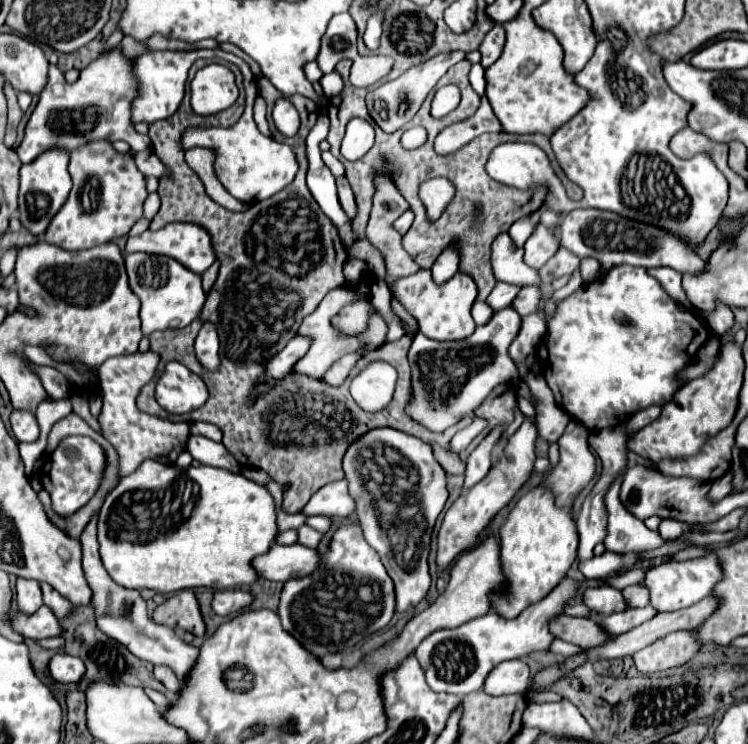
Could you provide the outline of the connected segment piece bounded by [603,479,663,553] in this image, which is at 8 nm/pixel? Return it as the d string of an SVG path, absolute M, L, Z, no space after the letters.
M617 479L609 493L605 495L605 505L609 511L609 527L605 537L605 547L615 553L629 553L629 551L649 551L657 545L663 545L663 539L657 531L651 531L633 517L619 501L619 485L621 479Z

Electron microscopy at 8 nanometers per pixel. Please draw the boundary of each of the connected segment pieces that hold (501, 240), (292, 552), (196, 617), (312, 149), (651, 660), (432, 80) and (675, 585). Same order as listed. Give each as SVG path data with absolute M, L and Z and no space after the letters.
M507 233L493 239L491 265L497 281L520 286L541 284L539 273L523 263L523 249L517 249Z
M273 545L263 555L257 555L251 561L259 579L269 581L289 581L293 577L309 575L319 565L319 555L315 549L305 549L303 545Z
M181 591L167 597L167 601L155 609L153 621L169 627L181 627L197 637L205 635L205 621L193 591Z
M319 115L315 127L309 133L309 141L307 141L307 157L309 157L309 171L307 171L307 187L313 193L315 201L319 203L319 207L327 213L327 217L333 221L333 225L339 231L341 241L345 243L345 247L349 249L351 245L355 245L359 241L359 235L353 231L351 227L351 219L345 215L345 211L341 209L341 203L337 199L337 187L335 187L335 177L329 173L329 169L325 169L323 161L321 161L321 149L319 149L319 141L321 137L327 137L329 131L329 117L327 115Z
M689 631L669 633L649 647L635 653L635 665L641 673L657 673L669 667L679 667L687 663L697 651L699 643Z
M451 51L451 53L441 53L421 65L415 65L411 69L407 69L401 77L387 81L371 91L367 91L365 103L367 103L367 111L371 115L371 119L383 129L383 131L397 131L401 129L401 125L407 125L415 113L419 111L421 103L425 101L425 97L429 95L429 91L437 85L437 81L447 73L449 67L453 67L455 63L459 63L461 59L465 59L463 51Z
M709 553L707 557L693 559L693 561L661 563L657 567L651 567L645 579L639 581L639 585L647 587L649 605L653 605L657 611L677 611L677 609L691 607L703 597L707 597L717 581L721 581L721 567L717 567L717 557Z

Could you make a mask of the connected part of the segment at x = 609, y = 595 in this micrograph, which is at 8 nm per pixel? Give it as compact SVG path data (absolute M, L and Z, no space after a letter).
M609 585L587 587L583 591L583 605L597 615L611 615L625 609L625 605L621 605L621 591Z

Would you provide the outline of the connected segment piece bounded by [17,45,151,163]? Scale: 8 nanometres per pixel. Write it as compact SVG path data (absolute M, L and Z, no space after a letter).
M121 45L105 49L101 57L81 71L81 77L73 85L65 81L63 73L55 65L49 65L49 81L39 93L39 103L27 121L25 137L17 147L21 163L33 161L49 147L73 151L77 145L95 139L127 141L134 153L149 149L149 136L137 133L131 121L131 103L139 95L139 81L133 75L133 63L135 59L125 57Z

